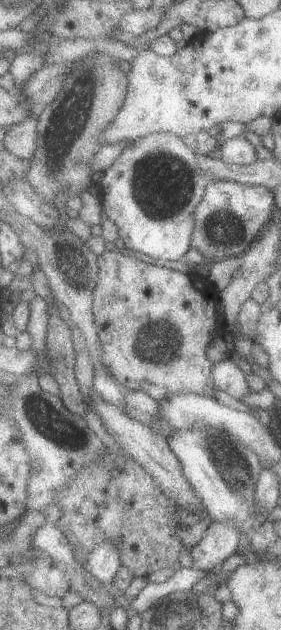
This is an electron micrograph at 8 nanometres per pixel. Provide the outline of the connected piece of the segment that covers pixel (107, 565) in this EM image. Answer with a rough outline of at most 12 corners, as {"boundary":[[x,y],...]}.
{"boundary":[[101,543],[89,553],[85,569],[104,586],[122,565],[119,547]]}

